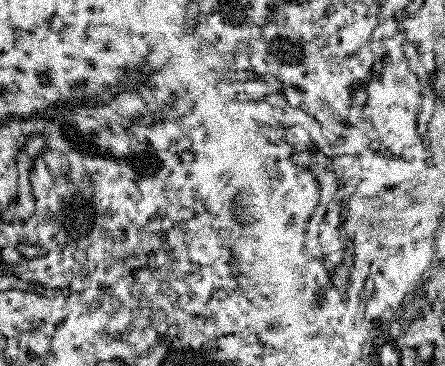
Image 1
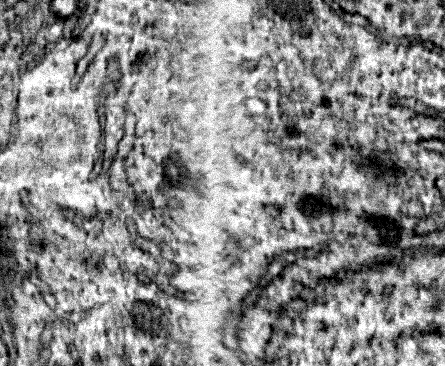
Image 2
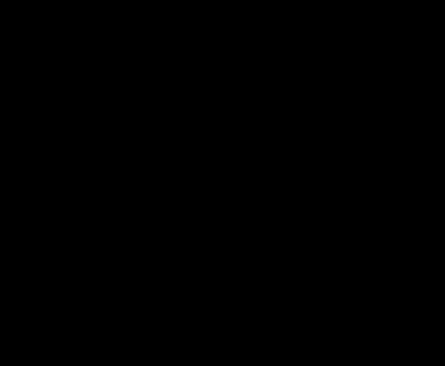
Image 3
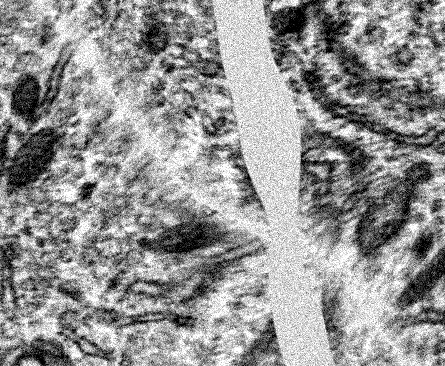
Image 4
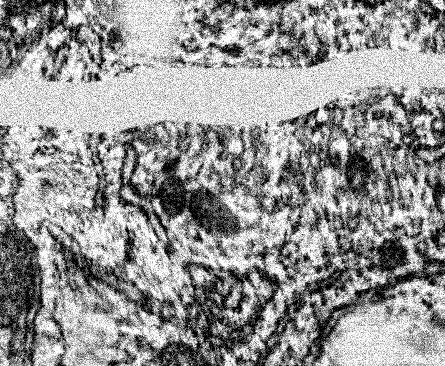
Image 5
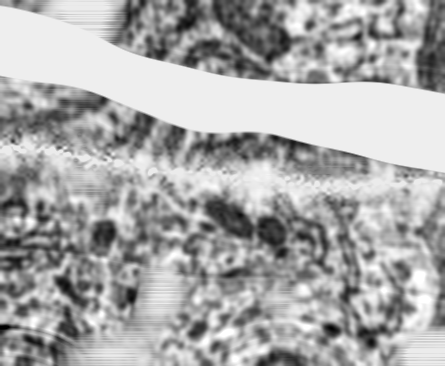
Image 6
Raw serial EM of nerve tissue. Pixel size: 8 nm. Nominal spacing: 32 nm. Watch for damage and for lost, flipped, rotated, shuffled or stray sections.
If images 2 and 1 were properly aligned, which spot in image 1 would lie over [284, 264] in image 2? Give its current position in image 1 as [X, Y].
[172, 106]

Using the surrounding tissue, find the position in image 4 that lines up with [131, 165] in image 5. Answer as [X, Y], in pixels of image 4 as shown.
[149, 284]

